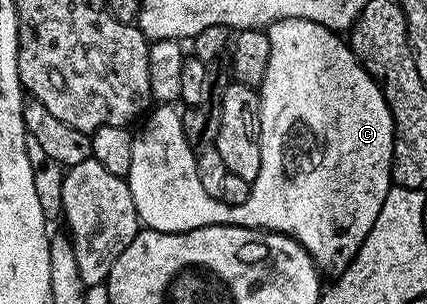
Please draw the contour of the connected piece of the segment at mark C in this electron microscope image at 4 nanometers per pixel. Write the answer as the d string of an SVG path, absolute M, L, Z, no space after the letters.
M294 17L293 19L274 21L272 25L266 26L265 32L269 35L271 46L269 47L269 67L265 69L265 79L262 85L258 86L261 171L257 175L257 179L251 182L249 199L245 199L245 203L240 205L227 205L219 198L208 195L205 187L201 187L201 179L197 179L196 150L191 149L190 143L187 142L187 133L183 130L183 121L179 118L178 111L175 110L176 106L171 103L163 103L158 106L159 110L155 114L152 112L142 122L143 130L134 134L133 160L126 178L129 191L133 191L133 207L137 207L139 220L146 228L162 233L184 233L206 225L243 225L246 229L265 229L273 233L283 233L297 243L301 243L301 247L305 247L307 254L315 260L315 268L319 270L320 274L338 275L346 271L349 263L353 263L361 243L365 243L369 231L373 231L373 223L377 223L377 215L385 203L385 195L389 195L391 190L393 184L391 164L393 163L393 139L395 138L393 115L385 103L385 95L380 91L379 84L364 71L360 61L351 54L350 44L344 38L342 41L339 38L342 36L336 30L326 29L324 25L318 25L309 19Z

